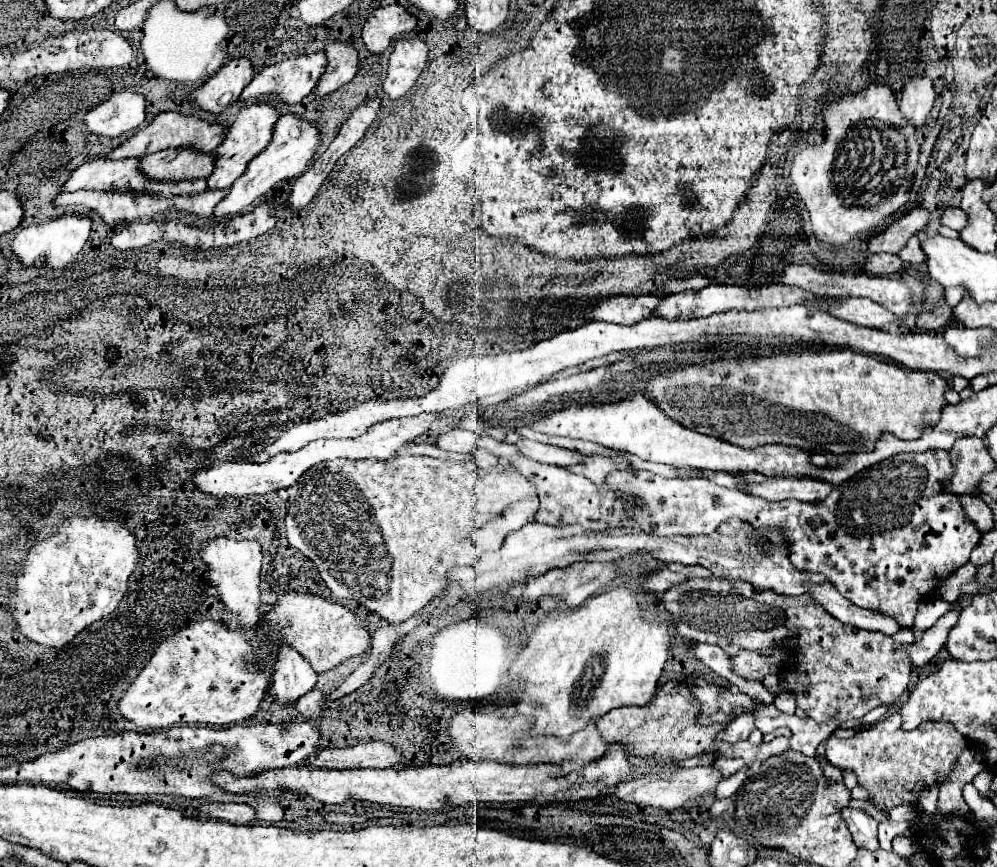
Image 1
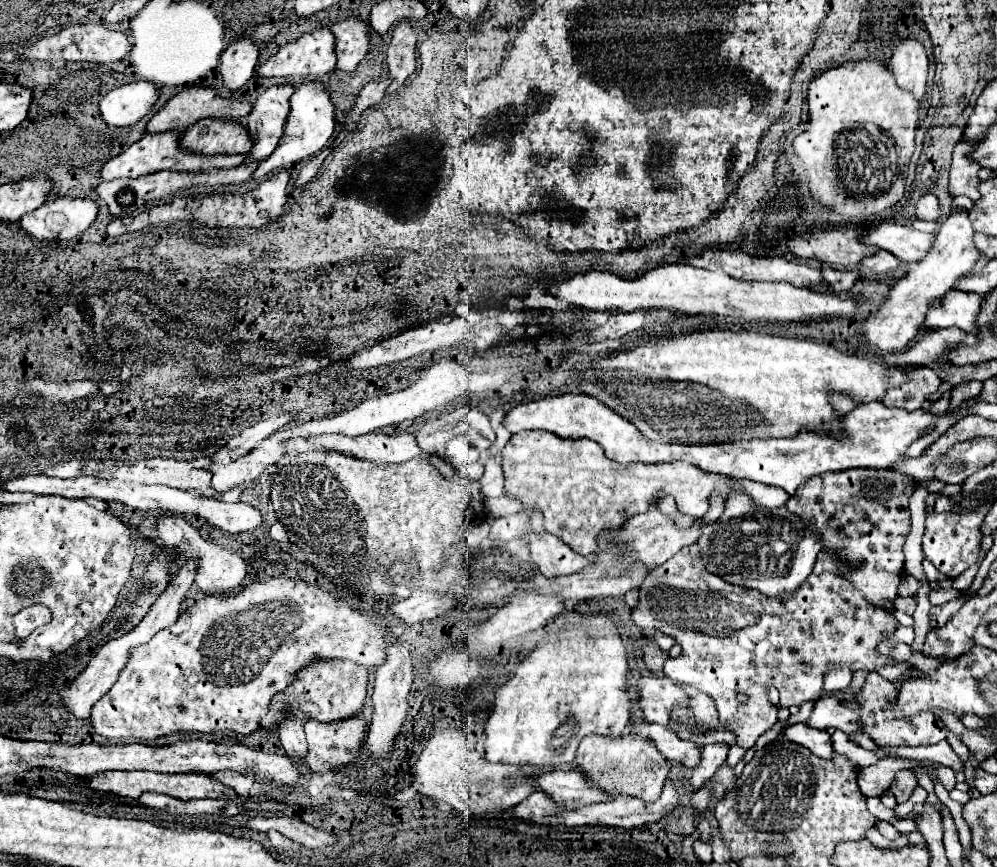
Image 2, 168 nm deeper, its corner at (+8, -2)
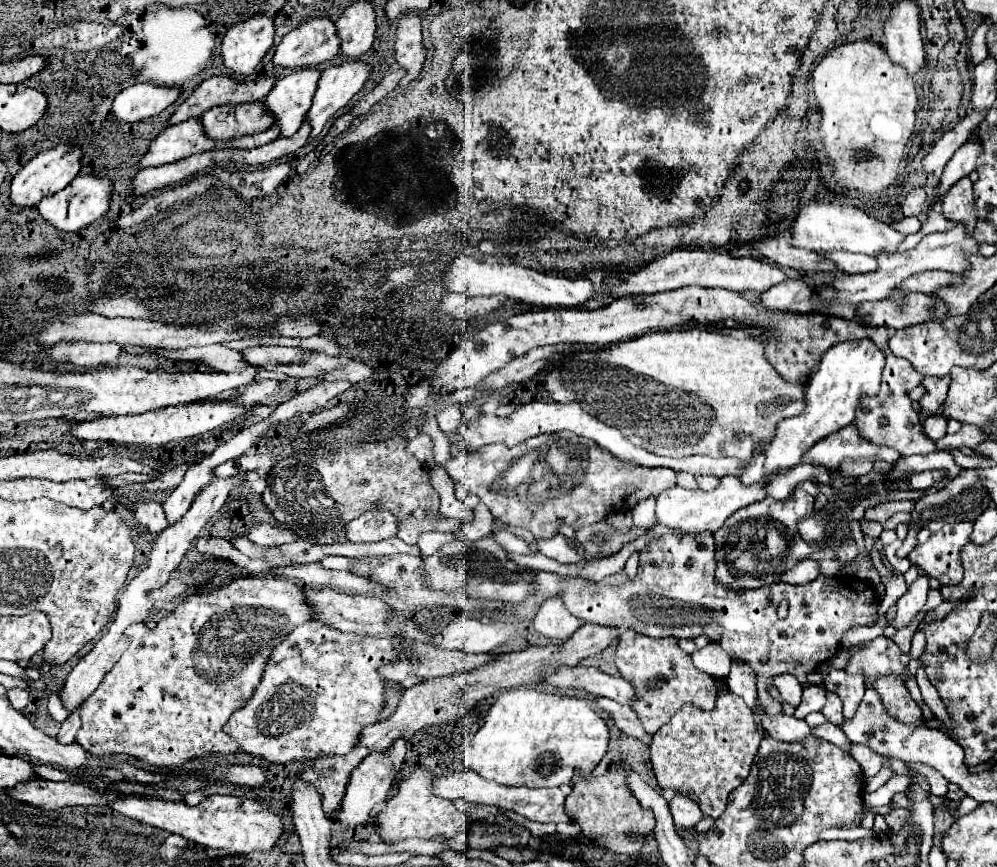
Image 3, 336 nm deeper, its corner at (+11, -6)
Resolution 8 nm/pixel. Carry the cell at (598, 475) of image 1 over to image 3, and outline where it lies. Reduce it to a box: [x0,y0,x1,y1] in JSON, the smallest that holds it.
[443,432,675,540]

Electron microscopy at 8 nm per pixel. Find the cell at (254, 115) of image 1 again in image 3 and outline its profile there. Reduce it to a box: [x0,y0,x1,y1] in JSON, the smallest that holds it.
[267,68,321,136]

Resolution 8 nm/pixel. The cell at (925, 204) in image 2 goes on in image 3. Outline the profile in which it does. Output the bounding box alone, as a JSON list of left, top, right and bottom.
[901,188,927,216]

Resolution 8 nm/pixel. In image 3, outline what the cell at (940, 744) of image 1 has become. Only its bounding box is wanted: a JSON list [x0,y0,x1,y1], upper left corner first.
[757,702,811,742]

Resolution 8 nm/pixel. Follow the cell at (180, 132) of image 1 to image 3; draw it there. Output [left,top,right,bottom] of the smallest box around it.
[171,74,277,124]

